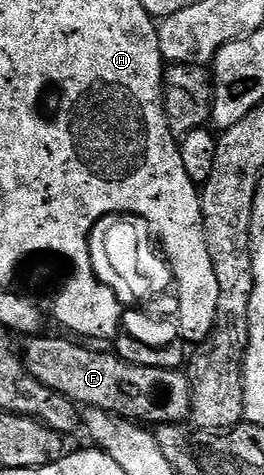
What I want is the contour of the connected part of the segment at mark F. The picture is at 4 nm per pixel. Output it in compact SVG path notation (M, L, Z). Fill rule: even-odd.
M37 334L27 341L22 352L22 363L35 380L42 382L50 390L62 394L77 406L84 408L101 408L114 416L122 416L126 420L139 422L144 426L161 424L178 424L187 421L192 414L192 391L187 375L175 368L155 368L130 364L127 359L111 356L111 351L95 352L75 339L63 340L60 336Z

